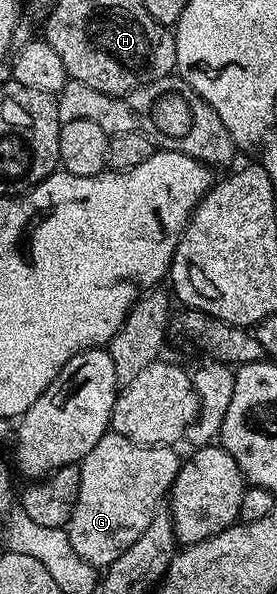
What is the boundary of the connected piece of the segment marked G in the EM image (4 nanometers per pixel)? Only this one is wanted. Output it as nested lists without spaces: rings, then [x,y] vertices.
[[[107,432],[84,456],[80,472],[80,492],[78,502],[68,523],[68,533],[72,548],[88,564],[105,568],[116,560],[136,540],[140,532],[152,524],[152,516],[159,513],[161,504],[170,493],[178,475],[180,457],[173,445],[141,446],[124,436]]]

